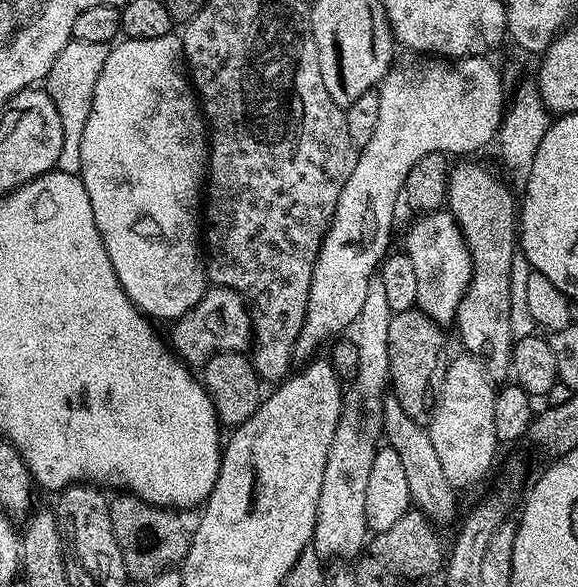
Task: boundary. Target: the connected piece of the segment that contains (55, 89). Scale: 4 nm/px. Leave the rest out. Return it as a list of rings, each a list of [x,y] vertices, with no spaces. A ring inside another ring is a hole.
[[[72,38],[64,50],[57,55],[52,64],[52,70],[49,71],[46,89],[56,105],[64,133],[64,147],[58,159],[59,171],[72,174],[81,171],[80,140],[83,137],[84,123],[88,120],[88,114],[91,113],[96,82],[99,80],[100,70],[104,68],[110,49],[111,45],[106,43],[80,42]]]

